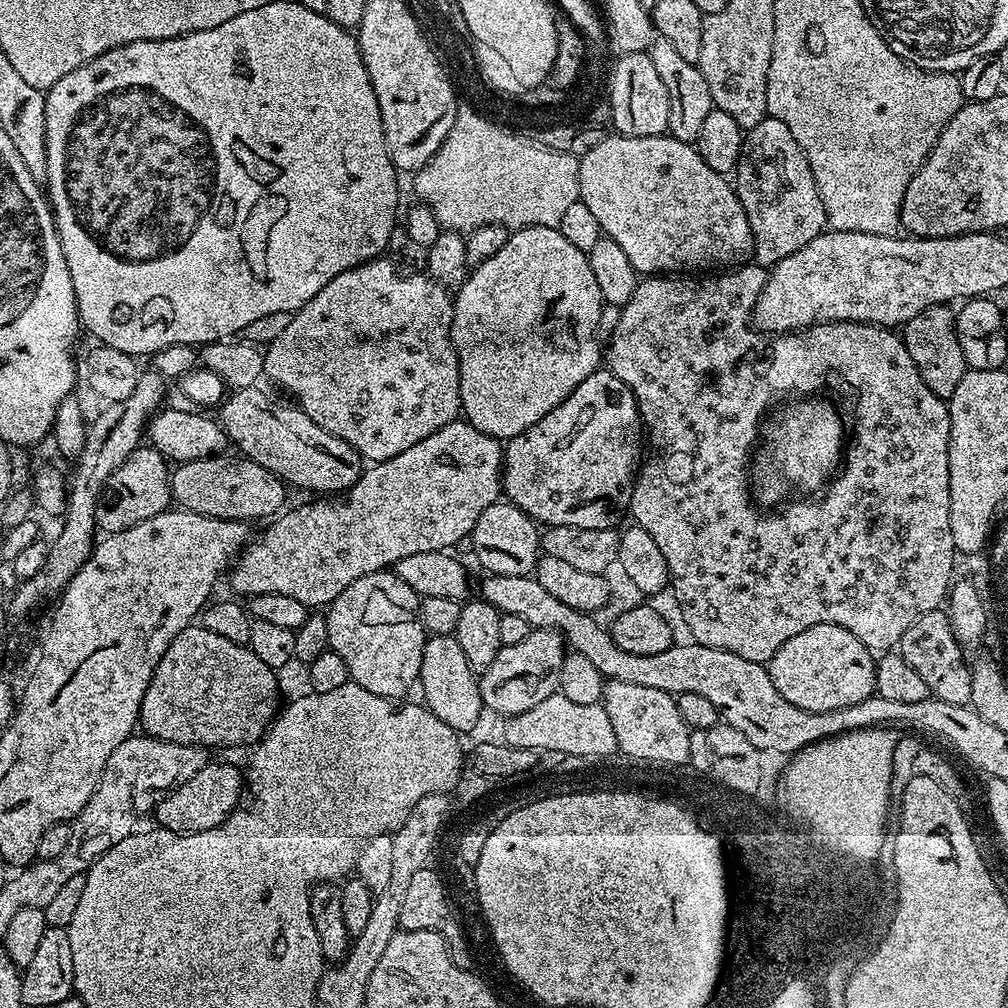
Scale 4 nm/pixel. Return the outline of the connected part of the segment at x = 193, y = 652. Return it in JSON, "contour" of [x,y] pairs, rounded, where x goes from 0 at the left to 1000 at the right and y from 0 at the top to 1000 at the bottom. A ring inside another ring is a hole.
{"contour":[[[199,621],[185,622],[175,630],[173,637],[169,637],[165,649],[161,649],[161,657],[157,657],[153,665],[153,673],[149,673],[149,681],[145,681],[139,701],[138,721],[142,729],[155,734],[194,738],[207,744],[238,742],[241,738],[253,740],[270,721],[279,701],[278,679],[274,671],[275,668],[264,661],[264,657],[260,657],[260,653],[256,653],[249,643],[228,637]]]}

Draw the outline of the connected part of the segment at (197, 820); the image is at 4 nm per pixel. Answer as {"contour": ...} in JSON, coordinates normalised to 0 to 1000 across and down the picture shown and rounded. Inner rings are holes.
{"contour":[[[207,756],[200,760],[200,764],[196,764],[196,768],[192,768],[192,772],[188,772],[186,776],[181,776],[181,780],[167,786],[165,792],[155,798],[153,811],[167,827],[212,823],[212,819],[222,817],[239,797],[238,774],[240,778],[239,763],[237,766],[230,758]]]}

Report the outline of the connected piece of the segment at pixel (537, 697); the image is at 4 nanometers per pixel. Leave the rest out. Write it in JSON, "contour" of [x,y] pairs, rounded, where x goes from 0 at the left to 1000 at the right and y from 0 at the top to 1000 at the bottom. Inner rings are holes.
{"contour":[[[530,623],[518,637],[497,641],[494,653],[490,653],[484,664],[474,671],[481,703],[485,707],[493,706],[496,712],[503,712],[534,700],[538,692],[553,689],[553,668],[561,650],[561,636],[549,623]]]}

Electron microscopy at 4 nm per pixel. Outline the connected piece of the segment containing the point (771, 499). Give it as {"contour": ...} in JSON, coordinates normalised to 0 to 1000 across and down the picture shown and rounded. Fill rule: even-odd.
{"contour":[[[817,395],[791,396],[786,399],[791,401],[784,402],[778,414],[767,423],[762,433],[762,445],[744,464],[744,487],[751,501],[773,501],[782,488],[782,476],[798,487],[795,489],[809,489],[816,485],[830,467],[839,440],[839,421],[833,418],[827,402],[813,396]]]}

